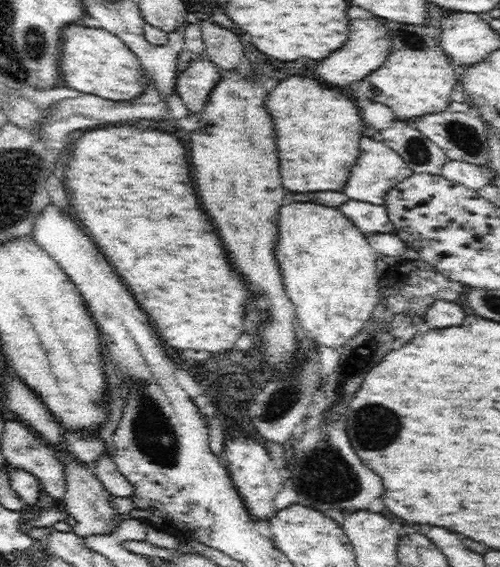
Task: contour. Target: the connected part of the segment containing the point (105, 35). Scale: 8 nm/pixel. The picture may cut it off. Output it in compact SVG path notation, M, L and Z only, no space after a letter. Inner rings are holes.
M84 26L66 28L62 74L66 86L114 102L128 102L132 98L138 98L146 88L146 84L142 82L146 74L140 59L136 58L136 54L120 38L102 28L84 28Z

